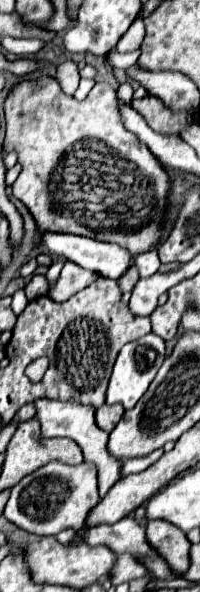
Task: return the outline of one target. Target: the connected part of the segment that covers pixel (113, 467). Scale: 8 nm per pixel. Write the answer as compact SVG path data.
M49 399L35 401L35 407L37 407L37 419L41 421L41 437L45 437L45 439L49 439L49 437L73 439L81 447L85 461L91 461L97 465L99 495L105 497L107 491L121 479L123 461L119 461L117 457L111 457L111 453L107 453L107 433L103 429L99 429L95 423L95 407L79 405L75 401L49 401Z

